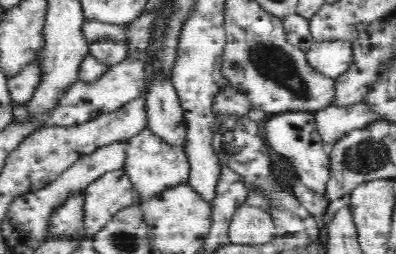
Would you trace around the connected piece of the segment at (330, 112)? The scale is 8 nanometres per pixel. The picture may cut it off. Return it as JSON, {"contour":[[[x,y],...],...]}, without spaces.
{"contour":[[[365,101],[354,104],[353,107],[339,108],[329,106],[326,109],[314,113],[316,126],[324,147],[330,148],[341,137],[345,137],[349,131],[359,127],[365,127],[377,115],[369,111]]]}

